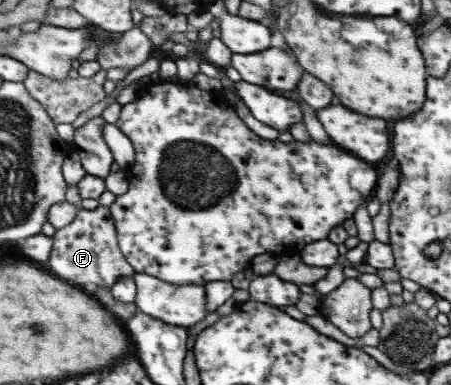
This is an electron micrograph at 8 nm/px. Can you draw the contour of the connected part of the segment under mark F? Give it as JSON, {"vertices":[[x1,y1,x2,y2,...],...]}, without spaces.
{"vertices":[[97,205,93,210,80,207,74,219,66,227,56,229,51,238,51,250,46,261,48,269,56,277,66,279,70,285,92,285,110,289,120,277,134,277,133,267,117,246,115,227,108,207]]}

